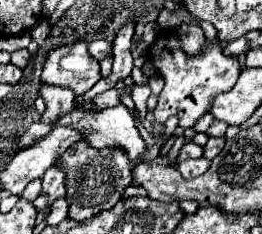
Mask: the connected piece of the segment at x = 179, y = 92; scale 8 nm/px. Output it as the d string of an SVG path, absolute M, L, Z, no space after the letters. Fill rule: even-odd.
M161 30L155 38L155 42L149 48L149 56L157 68L157 72L165 80L165 88L159 94L159 102L153 110L157 122L165 122L169 116L179 118L181 128L191 128L205 112L209 112L213 96L219 96L221 92L229 92L229 88L235 86L241 66L235 56L223 56L221 46L217 42L211 42L209 48L205 48L199 56L187 56L173 30Z

